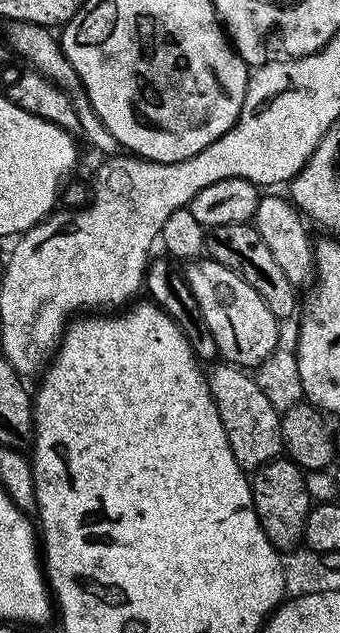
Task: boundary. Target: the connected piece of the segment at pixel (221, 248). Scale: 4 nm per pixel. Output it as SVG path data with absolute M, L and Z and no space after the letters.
M253 223L229 224L209 229L206 234L205 255L220 262L220 266L228 266L228 270L240 274L240 278L244 278L244 282L248 282L248 286L252 286L252 290L256 290L260 298L264 298L268 310L272 310L272 314L279 321L286 322L293 312L295 315L300 304L299 293L292 286L292 282L288 282L284 270L280 270L276 258L268 251L268 245L264 243L264 238L260 238Z

